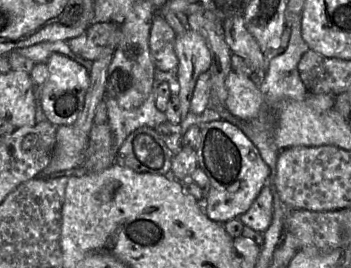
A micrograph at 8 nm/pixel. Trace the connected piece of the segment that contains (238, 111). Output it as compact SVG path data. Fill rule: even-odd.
M233 70L226 80L227 108L237 118L250 120L259 115L264 98L253 79Z

